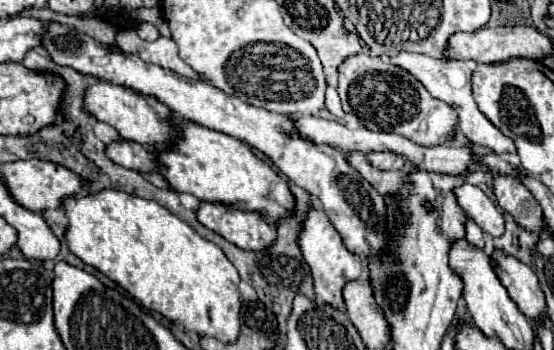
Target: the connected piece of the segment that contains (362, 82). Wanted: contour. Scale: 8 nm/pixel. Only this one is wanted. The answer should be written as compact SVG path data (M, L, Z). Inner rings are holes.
M366 50L358 52L342 66L338 66L338 94L346 114L354 114L364 128L396 132L422 146L446 144L454 140L458 116L456 112L428 94L428 90L406 70L370 56Z

